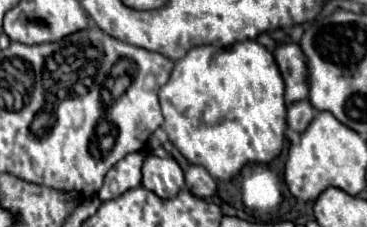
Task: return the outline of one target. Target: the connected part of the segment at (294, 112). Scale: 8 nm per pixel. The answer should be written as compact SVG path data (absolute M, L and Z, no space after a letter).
M300 101L300 103L288 105L288 117L286 117L286 121L288 121L290 129L294 129L298 133L306 131L308 123L312 121L312 117L314 117L314 107L308 101Z

